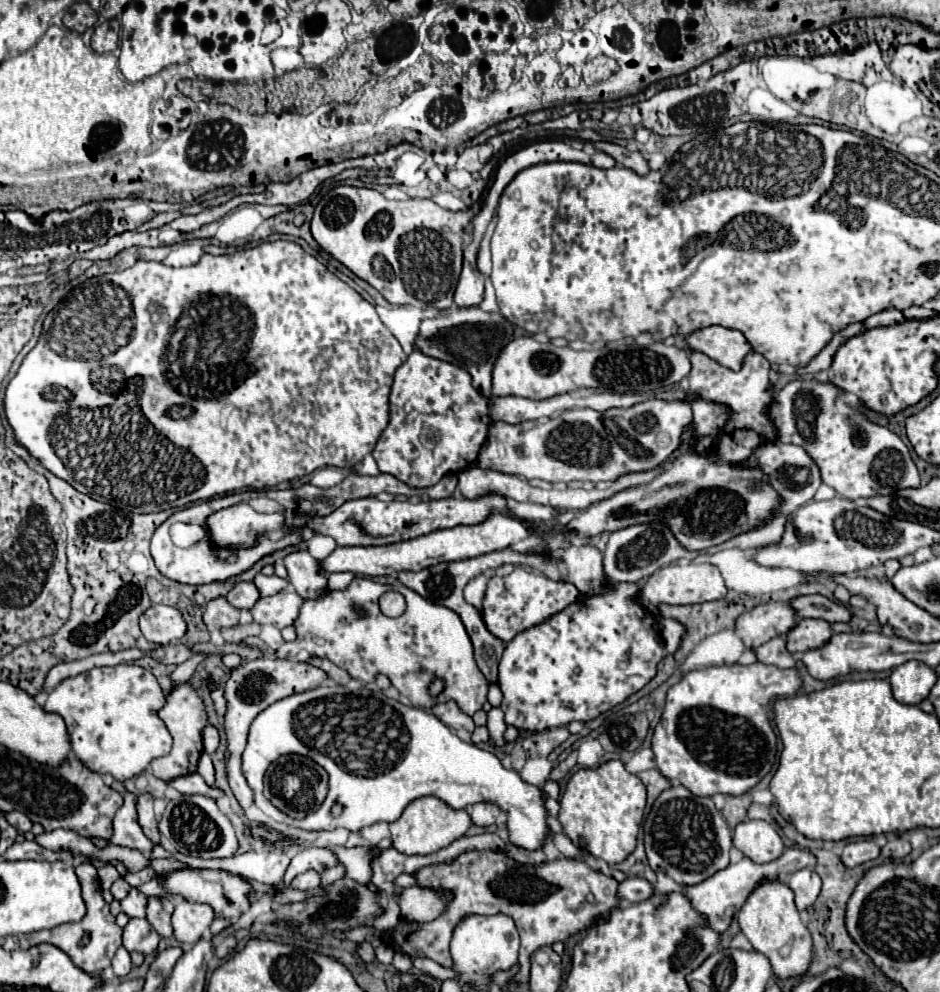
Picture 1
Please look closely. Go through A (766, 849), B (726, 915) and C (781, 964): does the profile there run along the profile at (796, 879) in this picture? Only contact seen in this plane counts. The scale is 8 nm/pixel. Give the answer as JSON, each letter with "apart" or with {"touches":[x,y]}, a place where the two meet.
{"A":"apart","B":{"touches":[799,869]},"C":{"touches":[794,899]}}

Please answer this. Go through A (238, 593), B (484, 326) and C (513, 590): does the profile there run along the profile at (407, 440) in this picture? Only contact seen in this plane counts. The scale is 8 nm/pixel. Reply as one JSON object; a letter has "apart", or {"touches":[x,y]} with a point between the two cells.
{"A":"apart","B":{"touches":[455,365]},"C":"apart"}

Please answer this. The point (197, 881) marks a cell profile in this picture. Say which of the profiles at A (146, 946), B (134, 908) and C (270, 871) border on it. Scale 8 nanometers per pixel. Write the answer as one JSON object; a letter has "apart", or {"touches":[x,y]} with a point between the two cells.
{"A":"apart","B":"apart","C":{"touches":[219,869]}}

